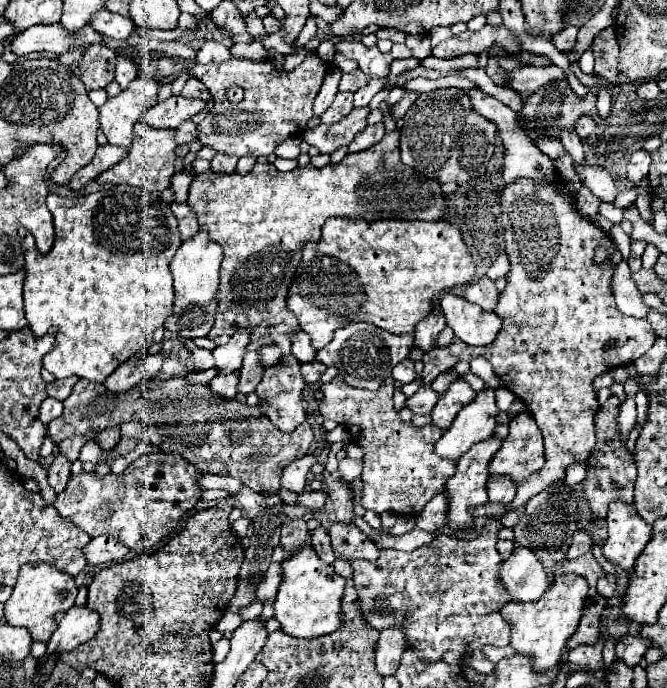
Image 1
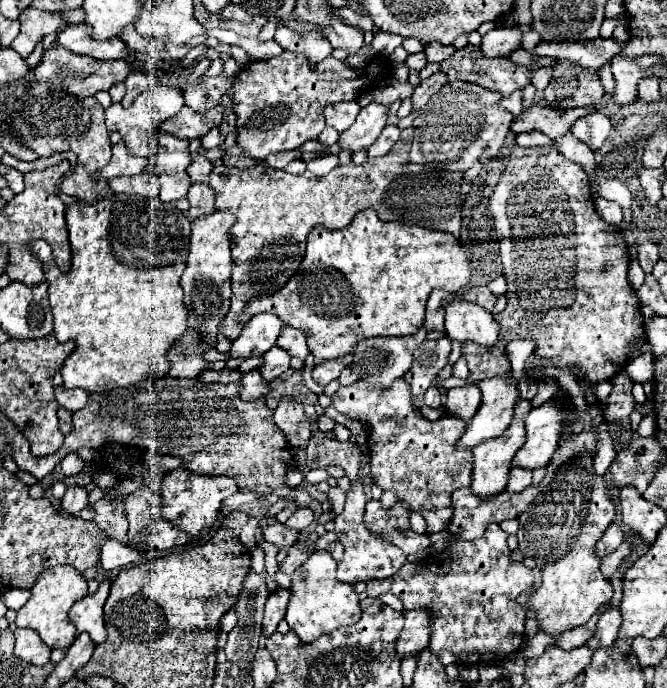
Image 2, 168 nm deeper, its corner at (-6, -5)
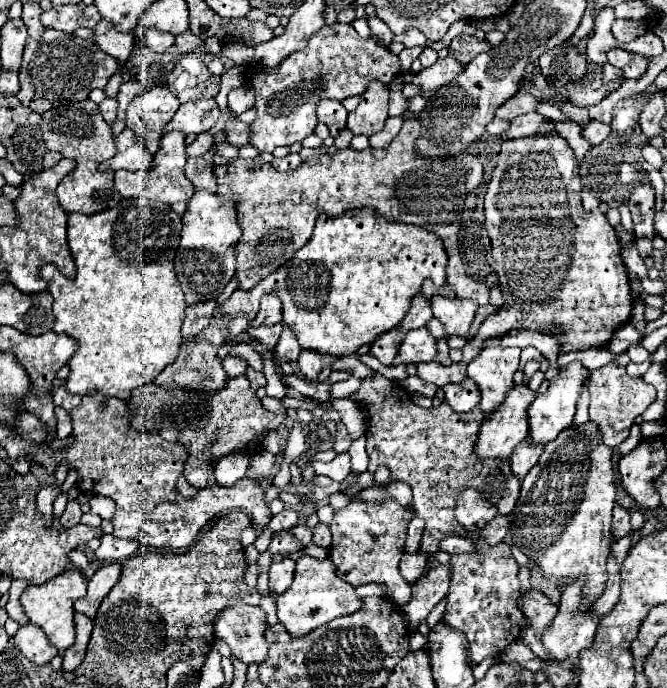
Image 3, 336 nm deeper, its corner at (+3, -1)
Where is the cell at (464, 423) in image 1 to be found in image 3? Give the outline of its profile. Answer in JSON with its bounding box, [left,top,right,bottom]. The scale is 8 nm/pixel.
[467,346,521,418]

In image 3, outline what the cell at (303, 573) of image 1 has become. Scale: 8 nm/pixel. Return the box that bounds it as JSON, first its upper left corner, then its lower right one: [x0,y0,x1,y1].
[277,554,361,638]

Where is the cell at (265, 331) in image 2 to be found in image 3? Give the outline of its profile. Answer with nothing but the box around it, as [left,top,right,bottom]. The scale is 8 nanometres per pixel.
[249,294,279,328]

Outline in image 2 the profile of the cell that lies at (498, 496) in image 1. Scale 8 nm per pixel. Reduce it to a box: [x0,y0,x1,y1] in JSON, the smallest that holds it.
[506,468,532,492]

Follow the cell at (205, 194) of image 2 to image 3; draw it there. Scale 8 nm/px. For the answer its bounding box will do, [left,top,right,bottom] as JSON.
[185,158,217,192]

